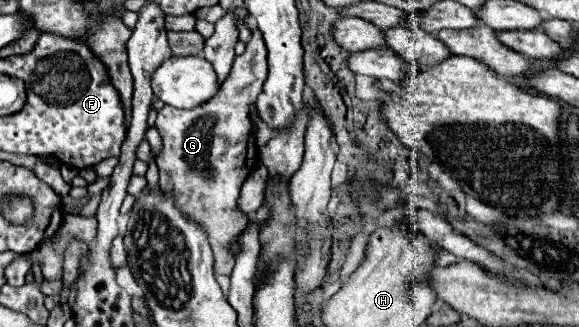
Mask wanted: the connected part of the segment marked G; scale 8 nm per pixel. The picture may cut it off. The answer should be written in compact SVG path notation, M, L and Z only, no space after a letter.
M256 30L246 44L246 52L236 56L232 72L220 86L214 100L190 110L164 106L156 118L156 128L162 136L162 150L156 156L156 164L160 168L160 188L174 192L174 202L182 214L206 228L216 256L214 272L224 276L230 276L234 264L228 250L230 240L244 230L244 224L248 224L248 214L238 210L240 188L258 162L258 148L248 106L262 90L266 68L266 46L262 34Z

